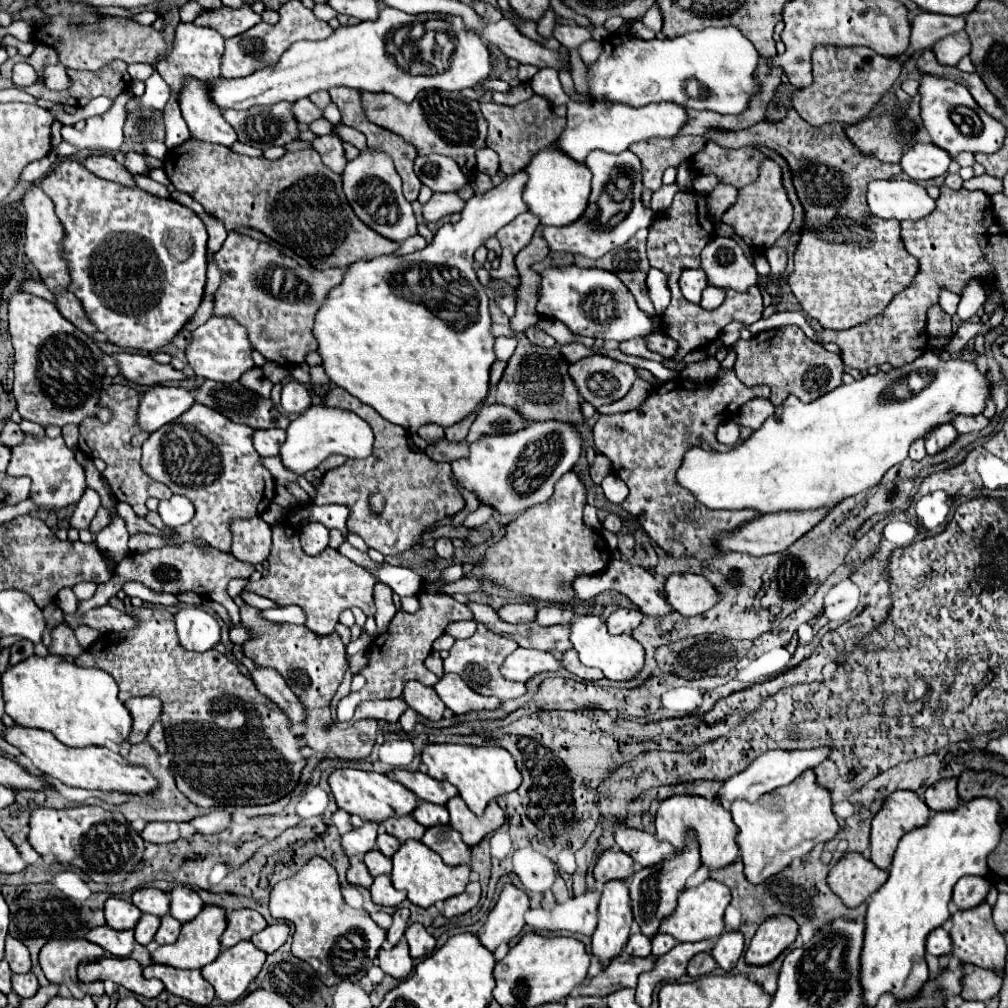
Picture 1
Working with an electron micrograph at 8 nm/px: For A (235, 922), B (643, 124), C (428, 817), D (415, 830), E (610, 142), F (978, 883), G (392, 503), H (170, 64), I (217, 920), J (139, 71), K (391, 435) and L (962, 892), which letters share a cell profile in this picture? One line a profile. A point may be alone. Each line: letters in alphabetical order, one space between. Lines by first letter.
A
B E
C
D
F L
G K
H
I
J

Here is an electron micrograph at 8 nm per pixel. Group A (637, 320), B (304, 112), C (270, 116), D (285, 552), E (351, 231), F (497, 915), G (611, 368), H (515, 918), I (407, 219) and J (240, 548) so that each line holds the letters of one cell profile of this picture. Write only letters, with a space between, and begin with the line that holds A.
A
B
C
D
E
F H
G
I
J

